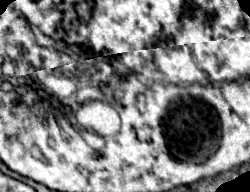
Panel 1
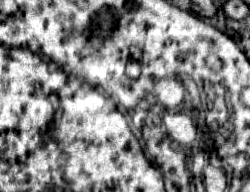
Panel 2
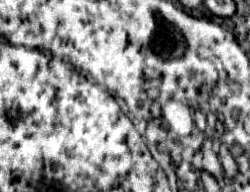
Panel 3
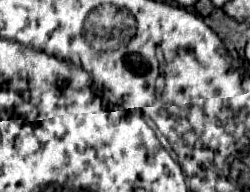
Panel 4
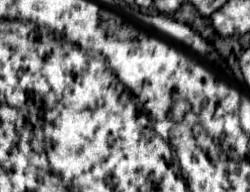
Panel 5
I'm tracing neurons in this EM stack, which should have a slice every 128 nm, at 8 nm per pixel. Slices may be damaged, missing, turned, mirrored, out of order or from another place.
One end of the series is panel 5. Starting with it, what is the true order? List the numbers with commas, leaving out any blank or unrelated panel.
5, 4, 3, 2, 1

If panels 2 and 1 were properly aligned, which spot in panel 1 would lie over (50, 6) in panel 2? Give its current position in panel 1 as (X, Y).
(243, 136)

